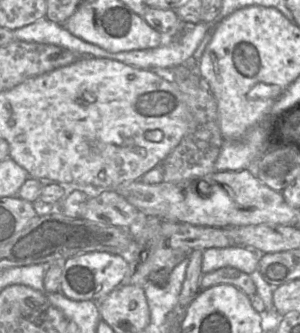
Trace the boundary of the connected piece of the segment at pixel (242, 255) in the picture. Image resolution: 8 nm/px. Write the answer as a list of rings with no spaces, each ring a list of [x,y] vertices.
[[[231,246],[209,248],[202,254],[202,274],[207,274],[224,267],[236,268],[250,275],[258,269],[260,254],[250,248]]]

